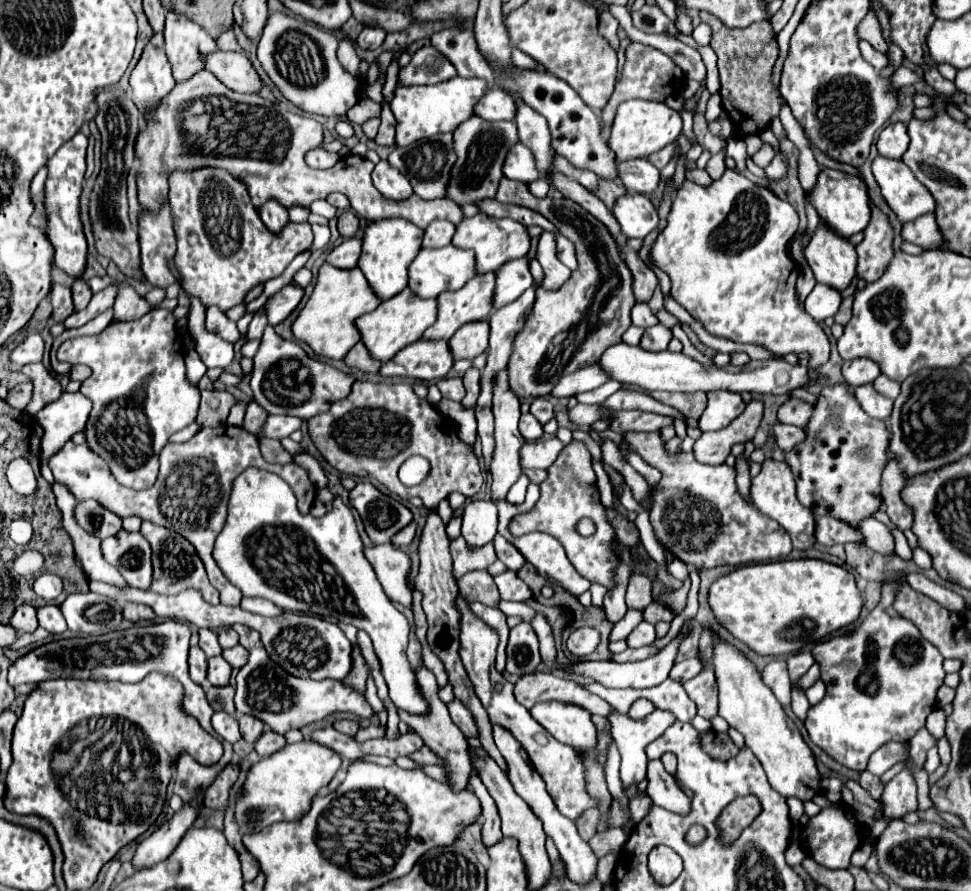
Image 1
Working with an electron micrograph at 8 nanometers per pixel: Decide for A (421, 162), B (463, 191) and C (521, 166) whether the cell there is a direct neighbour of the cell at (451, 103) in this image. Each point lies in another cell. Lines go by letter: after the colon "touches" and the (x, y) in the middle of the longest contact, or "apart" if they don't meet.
A: touches (421, 138)
B: touches (461, 122)
C: apart

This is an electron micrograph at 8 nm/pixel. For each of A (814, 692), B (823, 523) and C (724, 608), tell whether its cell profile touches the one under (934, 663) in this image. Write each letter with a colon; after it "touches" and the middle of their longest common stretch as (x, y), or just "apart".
A: touches (825, 692)
B: apart
C: touches (819, 642)

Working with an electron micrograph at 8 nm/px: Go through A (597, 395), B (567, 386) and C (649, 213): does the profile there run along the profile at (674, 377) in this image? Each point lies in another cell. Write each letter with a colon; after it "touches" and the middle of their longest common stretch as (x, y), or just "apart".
A: touches (615, 381)
B: touches (603, 370)
C: apart

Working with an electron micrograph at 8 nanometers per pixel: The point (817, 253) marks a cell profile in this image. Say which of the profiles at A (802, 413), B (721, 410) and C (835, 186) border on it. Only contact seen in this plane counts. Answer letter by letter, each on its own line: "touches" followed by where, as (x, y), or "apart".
A: apart
B: apart
C: touches (833, 231)

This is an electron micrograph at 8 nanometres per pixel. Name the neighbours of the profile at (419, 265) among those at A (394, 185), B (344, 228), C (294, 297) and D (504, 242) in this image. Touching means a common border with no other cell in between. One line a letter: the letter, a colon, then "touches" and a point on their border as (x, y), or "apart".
A: apart
B: apart
C: apart
D: touches (467, 249)

